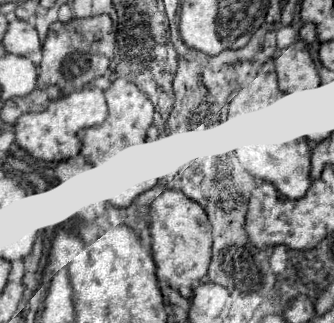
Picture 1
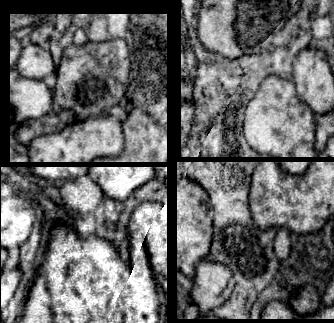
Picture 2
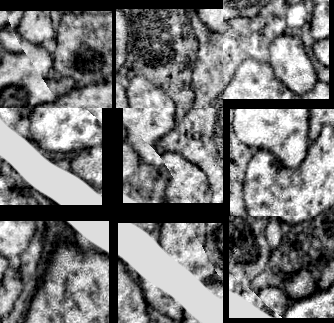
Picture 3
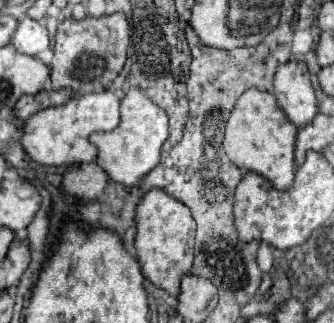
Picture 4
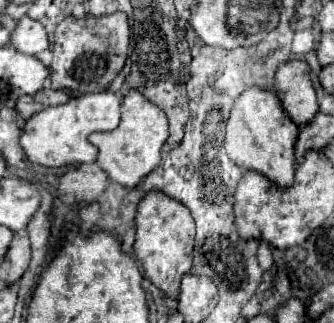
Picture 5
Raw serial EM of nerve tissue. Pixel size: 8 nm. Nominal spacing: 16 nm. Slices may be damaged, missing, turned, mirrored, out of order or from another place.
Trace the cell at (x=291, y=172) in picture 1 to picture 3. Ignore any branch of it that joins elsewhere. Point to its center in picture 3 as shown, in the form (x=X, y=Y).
(x=270, y=115)

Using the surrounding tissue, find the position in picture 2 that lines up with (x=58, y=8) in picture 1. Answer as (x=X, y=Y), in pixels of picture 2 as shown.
(x=72, y=33)

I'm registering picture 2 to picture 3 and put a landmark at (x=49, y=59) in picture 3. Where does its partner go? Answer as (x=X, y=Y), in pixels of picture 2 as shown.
(x=48, y=94)

